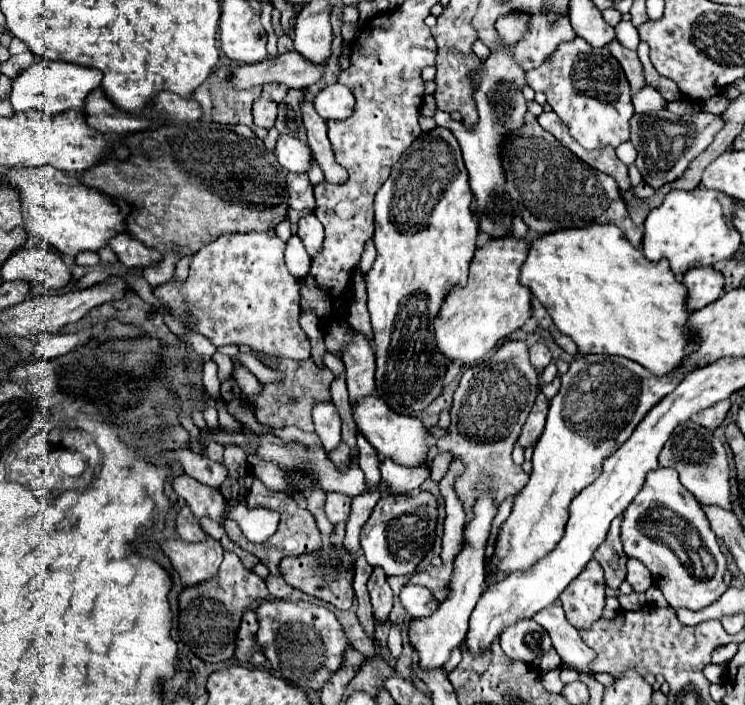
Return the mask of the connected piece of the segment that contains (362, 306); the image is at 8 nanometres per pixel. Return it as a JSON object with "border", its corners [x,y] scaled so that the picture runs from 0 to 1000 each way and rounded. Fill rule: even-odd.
{"border":[[[474,393],[471,404],[474,404],[474,430],[468,438],[468,461],[501,489],[501,472],[498,472],[493,424],[490,424],[490,399],[487,393]]]}

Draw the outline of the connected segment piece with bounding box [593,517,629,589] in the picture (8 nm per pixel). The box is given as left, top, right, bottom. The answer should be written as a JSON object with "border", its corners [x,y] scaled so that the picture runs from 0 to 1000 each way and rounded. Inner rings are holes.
{"border":[[[834,733],[823,736],[820,750],[815,756],[815,765],[801,776],[796,793],[809,804],[812,810],[812,824],[820,835],[831,835],[831,830],[839,824],[842,807],[842,787],[834,776],[834,762],[831,762],[831,745],[834,745]]]}

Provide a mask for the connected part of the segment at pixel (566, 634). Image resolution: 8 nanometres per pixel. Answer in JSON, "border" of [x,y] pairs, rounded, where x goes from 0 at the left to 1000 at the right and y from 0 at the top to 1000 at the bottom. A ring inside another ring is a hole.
{"border":[[[740,858],[723,870],[723,884],[737,895],[742,918],[753,929],[756,940],[799,963],[799,952],[791,952],[791,940],[796,940],[796,921],[785,915],[777,895],[758,878],[758,867]]]}

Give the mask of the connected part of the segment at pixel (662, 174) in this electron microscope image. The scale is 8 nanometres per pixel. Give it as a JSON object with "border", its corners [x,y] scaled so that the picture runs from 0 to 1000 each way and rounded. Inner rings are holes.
{"border":[[[877,157],[877,160],[852,160],[847,166],[847,203],[855,211],[855,228],[863,257],[877,268],[890,265],[917,248],[922,234],[944,217],[957,194],[970,183],[973,172],[968,163],[957,163],[949,157],[933,157],[922,163],[903,163],[898,157]]]}

